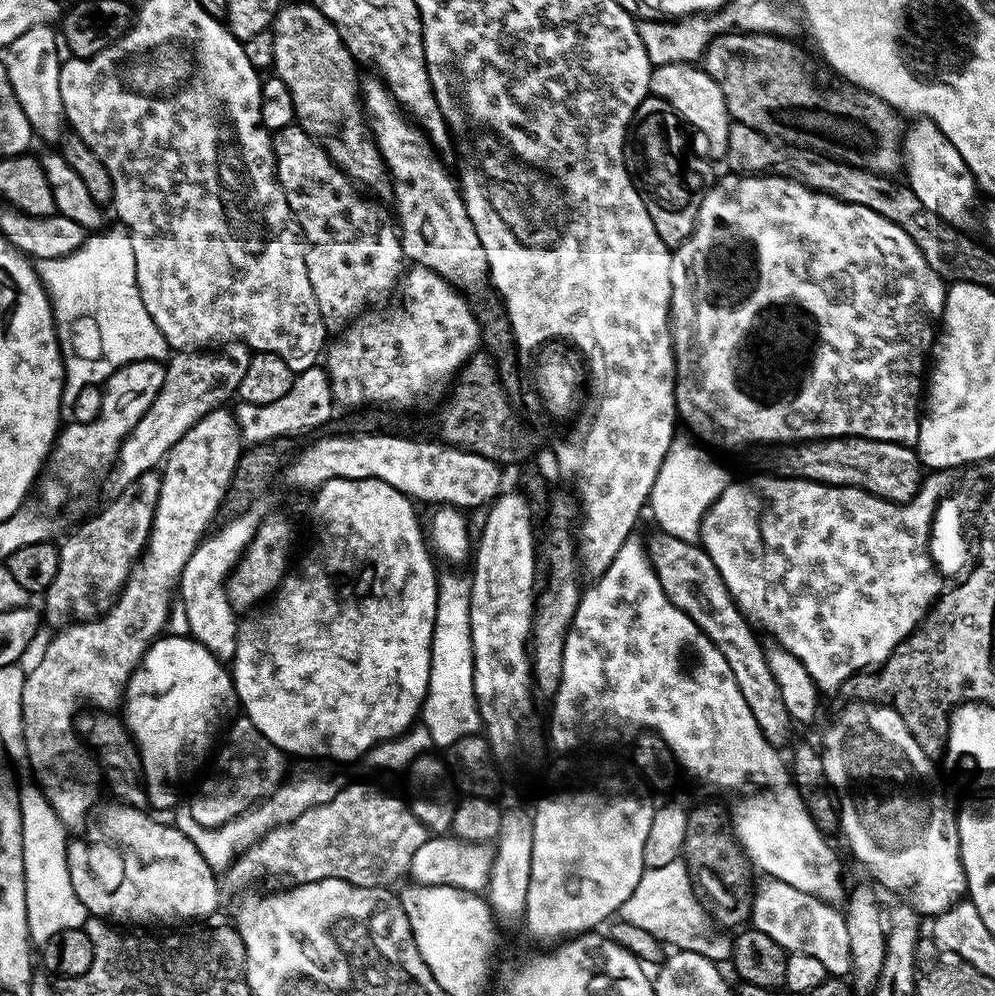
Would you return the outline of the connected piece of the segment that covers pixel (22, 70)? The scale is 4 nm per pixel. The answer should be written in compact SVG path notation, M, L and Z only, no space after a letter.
M49 25L34 26L22 34L14 43L8 45L8 81L14 86L14 94L18 102L22 102L22 110L26 110L26 118L30 118L30 126L37 137L44 140L61 139L66 128L64 107L62 106L62 90L60 89L61 49L58 47L58 36L52 33Z

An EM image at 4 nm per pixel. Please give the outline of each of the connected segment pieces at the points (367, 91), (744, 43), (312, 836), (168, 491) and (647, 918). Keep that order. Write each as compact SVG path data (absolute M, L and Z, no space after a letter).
M365 79L362 84L362 107L368 131L388 168L390 196L396 199L396 216L400 219L398 235L405 257L409 261L412 259L413 265L438 273L457 289L473 294L489 283L488 263L486 250L482 250L482 242L478 242L478 230L474 230L474 222L470 222L457 181L453 173L451 176L432 157L429 137L388 93L384 81L371 79Z
M733 30L731 32L723 32L720 36L715 36L708 43L708 49L704 51L702 57L702 67L706 74L710 74L710 78L714 78L714 82L718 82L718 90L722 90L722 98L726 98L726 110L729 117L738 124L759 126L765 136L775 138L785 145L795 146L797 149L807 150L821 156L831 156L833 160L840 160L852 168L863 168L866 172L879 172L880 175L887 177L896 174L892 172L899 173L902 168L902 141L906 131L905 125L903 123L900 125L900 120L902 120L901 113L897 112L882 98L878 98L861 88L855 88L853 84L847 82L840 82L837 88L823 88L812 77L812 64L804 57L803 50L798 45L791 44L788 40L783 40L784 38L783 35L770 32L737 32Z
M348 784L345 788L343 785L326 803L306 810L306 814L298 814L298 818L270 830L257 844L247 848L232 862L226 879L232 884L248 884L267 872L288 872L292 882L338 878L367 888L392 886L403 872L405 875L411 869L414 853L422 842L428 840L429 835L420 817L390 789L379 788L376 784Z
M227 407L216 408L206 414L201 420L194 422L194 426L190 426L190 430L186 430L186 434L178 438L178 442L174 442L164 458L160 472L160 497L152 533L148 536L148 546L132 565L132 572L120 591L120 597L103 616L95 620L73 622L59 629L55 633L56 637L45 646L40 661L32 669L27 669L22 686L22 734L26 738L28 768L36 775L33 776L35 783L40 785L50 806L54 806L58 818L69 830L83 829L89 819L88 811L101 803L102 773L93 753L78 735L79 708L89 700L93 709L112 710L115 709L115 704L117 707L123 701L128 679L140 665L140 659L149 646L159 640L165 631L182 570L186 562L190 562L190 554L194 554L200 541L213 527L212 519L215 518L216 511L225 503L241 451L240 427L235 415Z
M683 859L669 862L667 866L645 868L642 878L638 878L638 886L634 886L634 894L626 898L618 916L621 921L646 930L665 945L673 944L673 949L710 957L717 955L716 943L721 933L708 909L701 904L694 887L694 877Z

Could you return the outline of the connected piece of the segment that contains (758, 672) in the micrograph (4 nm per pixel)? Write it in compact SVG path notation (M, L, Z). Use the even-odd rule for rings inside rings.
M661 532L654 534L646 547L662 590L670 602L686 613L699 626L702 634L706 634L706 638L722 650L722 658L726 658L726 663L730 665L734 682L738 682L738 690L742 690L742 698L746 698L746 706L750 706L762 734L776 748L783 749L784 743L792 736L794 723L782 702L778 682L767 665L765 649L756 641L757 633L753 625L732 601L726 582L722 582L722 574L718 574L718 566L714 566L710 554L706 554L699 543L682 542L680 538Z

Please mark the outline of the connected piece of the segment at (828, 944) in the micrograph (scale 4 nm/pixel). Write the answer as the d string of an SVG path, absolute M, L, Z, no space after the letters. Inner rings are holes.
M764 878L761 881L752 896L751 927L774 938L774 942L789 954L810 954L810 958L818 958L818 962L826 966L829 977L847 977L852 970L852 959L850 934L846 934L843 911L816 896L794 890L794 886L786 886L781 880Z

